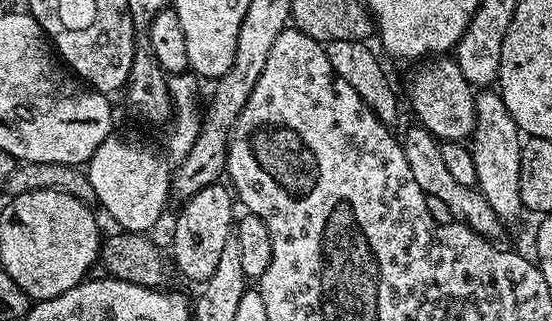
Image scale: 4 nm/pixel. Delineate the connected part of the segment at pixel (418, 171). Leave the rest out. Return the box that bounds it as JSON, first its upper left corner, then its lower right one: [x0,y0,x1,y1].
[402,128,502,238]

